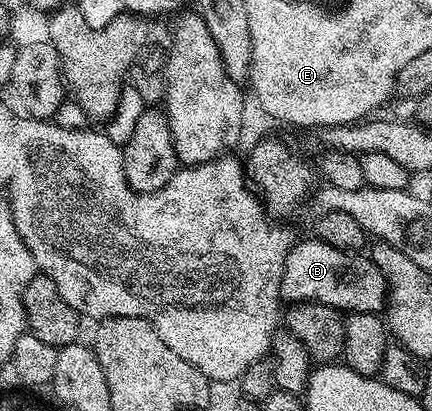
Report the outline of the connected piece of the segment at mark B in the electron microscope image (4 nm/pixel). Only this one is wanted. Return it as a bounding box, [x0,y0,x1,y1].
[280,235,387,313]

